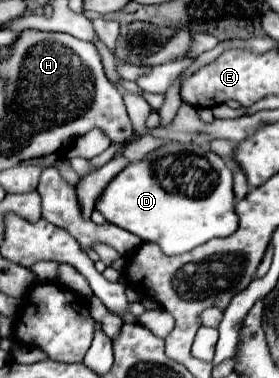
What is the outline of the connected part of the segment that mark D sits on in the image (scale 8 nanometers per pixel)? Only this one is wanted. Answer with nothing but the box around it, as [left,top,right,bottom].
[97,142,239,256]

